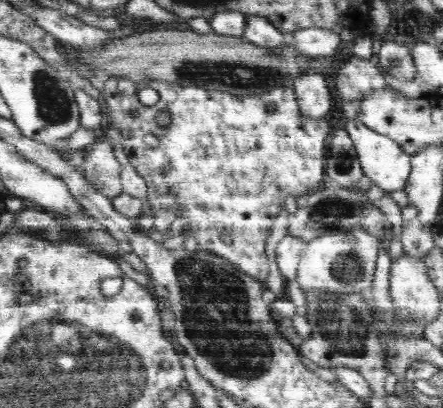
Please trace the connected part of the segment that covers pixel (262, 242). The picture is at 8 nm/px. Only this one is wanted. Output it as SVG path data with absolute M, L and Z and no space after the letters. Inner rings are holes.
M108 77L104 82L101 100L104 111L107 111L106 123L117 127L128 163L147 184L147 205L154 213L155 228L168 237L173 221L184 217L190 223L198 249L237 264L243 273L267 287L270 265L266 256L266 239L287 197L309 195L322 188L329 150L327 143L333 134L330 123L325 119L305 118L299 110L294 88L285 84L260 94L237 96L195 85L151 81L146 85L157 91L159 100L153 106L145 106L137 97L140 86L136 86L132 95L123 95L117 90L119 78ZM269 103L276 105L273 112L266 109ZM165 111L171 121L167 125L159 125L157 115ZM147 134L157 137L157 145L146 145ZM223 235L229 235L231 241L225 243Z

